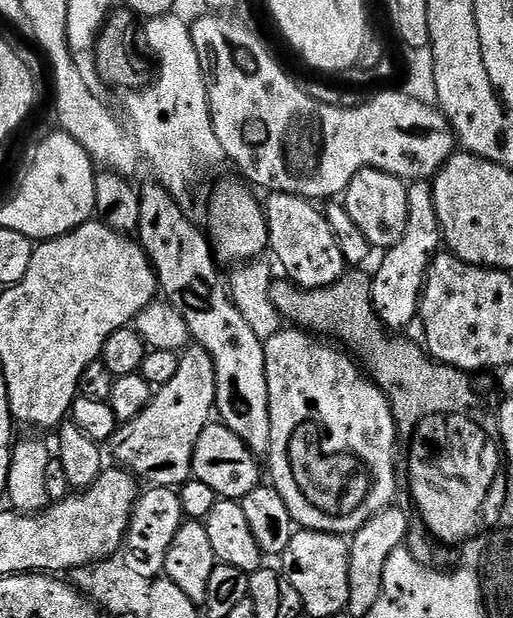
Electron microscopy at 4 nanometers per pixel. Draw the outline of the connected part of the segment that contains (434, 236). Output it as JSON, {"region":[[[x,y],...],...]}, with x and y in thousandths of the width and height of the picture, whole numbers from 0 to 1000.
{"region":[[[811,291],[795,301],[795,361],[791,375],[776,395],[747,406],[749,419],[725,443],[725,490],[733,508],[766,537],[786,536],[786,528],[813,519],[819,505],[819,474],[827,471],[827,447],[846,413],[860,403],[862,380],[854,362],[854,343],[842,322],[842,298],[834,291]]]}

